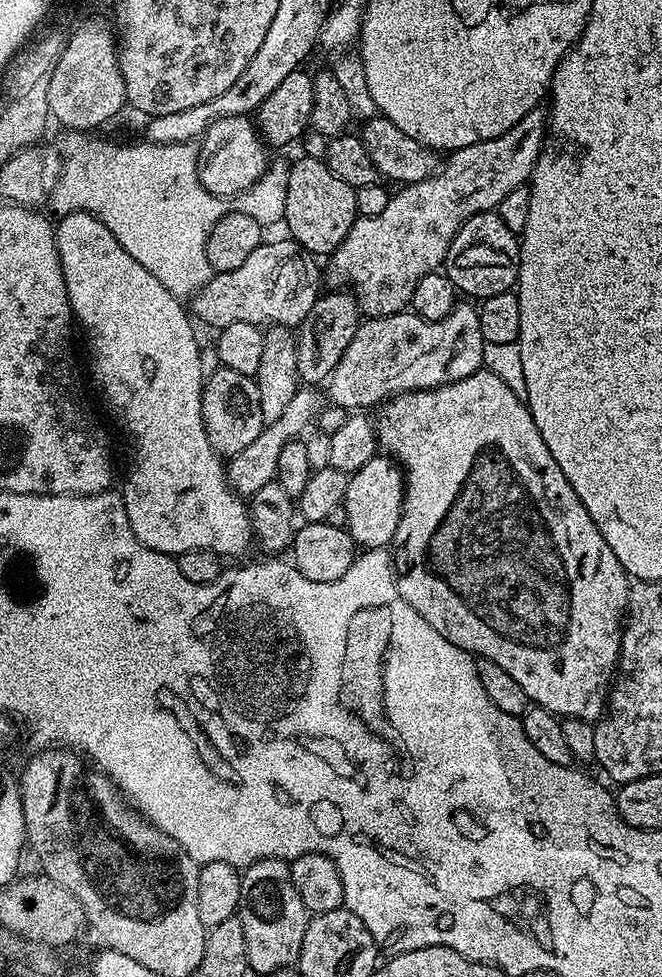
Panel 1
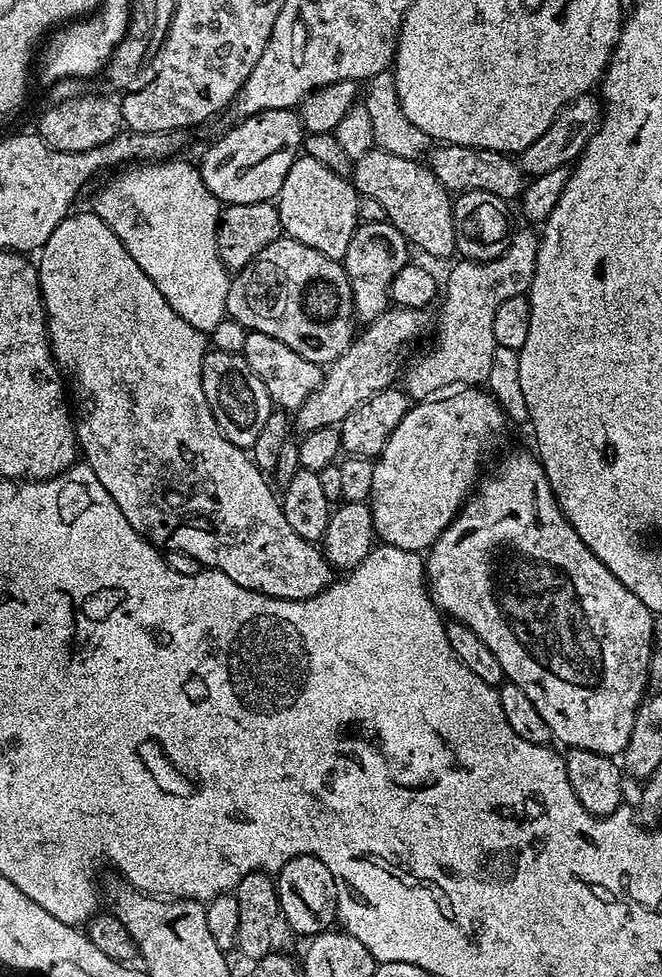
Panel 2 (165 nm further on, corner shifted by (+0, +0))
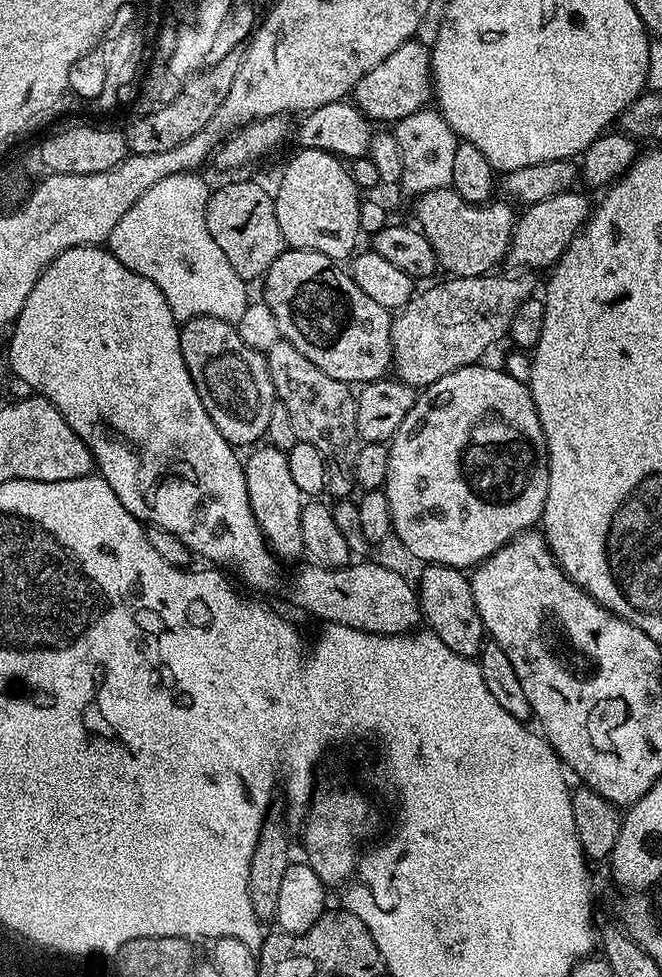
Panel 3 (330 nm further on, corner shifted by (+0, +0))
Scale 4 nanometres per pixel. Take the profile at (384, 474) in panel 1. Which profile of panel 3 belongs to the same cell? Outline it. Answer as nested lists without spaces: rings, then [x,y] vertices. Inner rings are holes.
[[[483,363],[467,364],[465,368],[454,370],[438,382],[429,384],[417,395],[410,414],[398,426],[396,433],[388,444],[390,454],[390,470],[386,470],[386,482],[382,491],[390,502],[390,518],[392,530],[404,545],[428,564],[445,564],[451,568],[471,570],[477,564],[490,558],[502,546],[519,536],[520,533],[535,529],[541,523],[546,506],[546,490],[550,486],[550,470],[548,469],[548,447],[542,430],[542,422],[538,418],[538,410],[534,406],[532,391],[527,383],[512,378],[503,367],[483,368]]]

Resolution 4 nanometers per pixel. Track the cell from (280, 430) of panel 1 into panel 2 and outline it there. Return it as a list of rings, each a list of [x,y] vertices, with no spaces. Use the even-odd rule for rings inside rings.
[[[389,307],[387,312],[376,319],[372,324],[367,325],[363,329],[364,333],[357,335],[353,339],[352,345],[343,352],[332,364],[327,365],[324,381],[318,386],[318,390],[314,390],[314,394],[310,394],[310,398],[306,398],[306,402],[302,402],[302,406],[295,409],[294,424],[301,428],[301,433],[307,434],[318,430],[320,427],[330,427],[332,425],[339,426],[346,418],[346,414],[350,414],[350,410],[355,410],[357,406],[362,406],[362,402],[366,402],[366,398],[374,398],[374,394],[384,392],[386,389],[393,387],[397,383],[398,373],[401,371],[400,355],[404,352],[407,344],[412,344],[424,331],[429,331],[430,316],[427,311],[418,308],[398,308]]]

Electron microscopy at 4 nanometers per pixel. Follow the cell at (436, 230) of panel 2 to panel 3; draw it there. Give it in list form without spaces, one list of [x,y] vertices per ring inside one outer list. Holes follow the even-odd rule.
[[[449,186],[424,192],[415,201],[416,220],[424,237],[434,246],[437,265],[452,276],[487,276],[501,259],[507,257],[512,244],[512,229],[517,213],[511,203],[503,204],[499,198],[486,204],[466,202]]]

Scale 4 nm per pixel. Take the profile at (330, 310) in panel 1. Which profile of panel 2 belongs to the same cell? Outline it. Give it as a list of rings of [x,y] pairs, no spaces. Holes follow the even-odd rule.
[[[387,220],[382,222],[357,223],[354,234],[350,238],[350,246],[346,246],[346,254],[342,261],[346,270],[346,278],[352,291],[352,311],[361,325],[367,326],[387,312],[390,307],[388,291],[394,282],[394,274],[402,270],[410,262],[410,245],[408,239]]]

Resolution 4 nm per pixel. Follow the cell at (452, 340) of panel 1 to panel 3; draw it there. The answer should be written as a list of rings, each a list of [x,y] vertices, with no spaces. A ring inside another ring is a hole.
[[[573,190],[554,194],[554,198],[546,198],[546,202],[527,205],[519,213],[516,226],[512,229],[512,244],[508,248],[507,259],[513,260],[520,270],[548,270],[555,266],[572,239],[588,223],[590,203],[583,194],[583,191]]]

